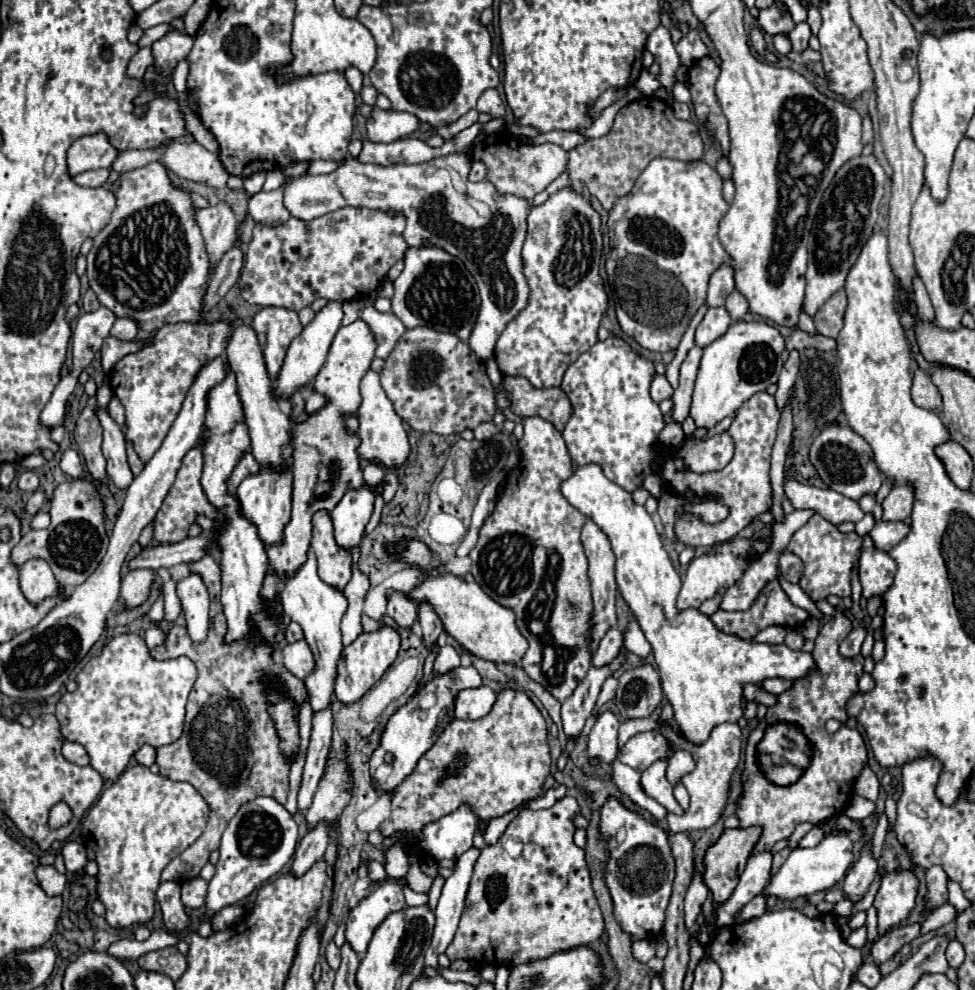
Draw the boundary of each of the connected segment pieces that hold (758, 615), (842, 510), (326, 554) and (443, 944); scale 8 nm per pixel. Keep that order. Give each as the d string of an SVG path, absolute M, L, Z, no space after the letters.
M772 580L770 584L766 584L758 596L758 600L754 600L754 604L746 610L746 612L714 612L712 614L712 620L714 620L714 626L720 630L720 632L726 632L726 634L732 634L732 636L738 636L742 640L750 640L752 636L756 636L762 628L768 628L768 626L784 626L784 628L792 628L792 630L798 630L802 628L802 624L808 620L808 612L794 606L790 602L790 598L786 596L786 592L780 588L778 580Z
M786 480L784 484L784 496L790 500L794 508L812 508L820 512L826 520L832 524L840 522L860 522L864 518L864 512L860 510L858 502L826 488L814 488L814 486L804 486L796 480Z
M316 512L312 520L312 552L318 558L318 574L320 578L338 588L344 590L352 576L352 558L346 548L338 548L334 540L334 528L330 524L328 512Z
M470 848L468 852L464 852L456 860L454 874L446 880L446 884L442 888L442 896L440 896L438 906L434 910L436 912L434 936L432 936L430 948L426 950L426 966L430 966L430 968L440 968L438 956L446 952L448 944L452 942L452 938L456 934L458 920L460 920L462 910L464 910L464 896L468 892L472 868L474 868L478 854L480 852L476 848Z

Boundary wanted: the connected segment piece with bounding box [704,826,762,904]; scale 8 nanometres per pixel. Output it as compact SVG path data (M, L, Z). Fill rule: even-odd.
M750 826L750 828L736 828L736 830L724 830L724 834L720 836L720 840L708 848L706 852L706 858L704 858L704 864L706 864L706 872L704 872L704 880L714 896L714 904L724 904L734 888L738 886L738 880L740 880L740 874L744 872L744 866L750 858L750 852L754 850L754 846L758 844L762 836L762 828L760 826Z

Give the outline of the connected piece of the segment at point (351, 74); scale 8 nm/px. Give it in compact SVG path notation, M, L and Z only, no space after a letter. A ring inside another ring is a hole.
M350 68L350 70L344 72L344 76L346 76L350 88L352 88L354 92L360 92L360 88L362 88L362 72L356 70L356 68Z

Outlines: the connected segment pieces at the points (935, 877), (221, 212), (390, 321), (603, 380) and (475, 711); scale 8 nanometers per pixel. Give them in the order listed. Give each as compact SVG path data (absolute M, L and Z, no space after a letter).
M932 866L926 872L926 880L928 880L928 896L926 896L926 910L932 910L936 906L942 906L948 898L946 892L946 872L942 872L942 868Z
M218 202L212 208L202 208L196 212L198 226L202 230L206 250L210 254L212 268L222 258L222 254L236 242L236 216L230 204Z
M368 304L364 310L362 310L362 316L360 316L368 326L370 330L374 332L374 340L378 344L376 348L376 356L380 358L388 358L388 354L392 352L394 344L398 342L398 338L404 334L404 324L392 314L392 312L378 312L372 304Z
M612 336L584 352L566 370L560 386L574 408L562 432L572 460L576 464L600 464L606 478L628 492L634 492L650 472L656 472L652 448L664 428L664 418L658 404L650 398L654 374L650 360L632 352L622 338Z
M488 686L462 690L456 698L456 718L462 720L478 720L490 714L496 702L496 694Z

